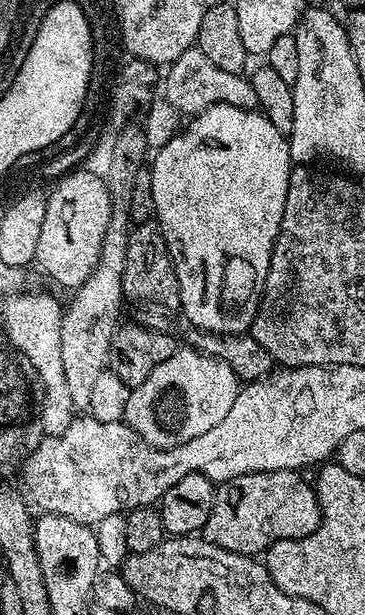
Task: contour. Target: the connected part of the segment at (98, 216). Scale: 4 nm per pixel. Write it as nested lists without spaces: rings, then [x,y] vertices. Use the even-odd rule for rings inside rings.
[[[76,167],[58,178],[51,185],[51,193],[46,194],[47,206],[45,207],[45,223],[41,226],[41,236],[37,242],[34,264],[43,268],[47,277],[52,277],[59,285],[64,285],[67,291],[78,289],[93,271],[101,255],[101,243],[105,243],[105,231],[109,231],[111,218],[111,196],[107,190],[106,180],[95,173],[90,173],[86,167]]]

